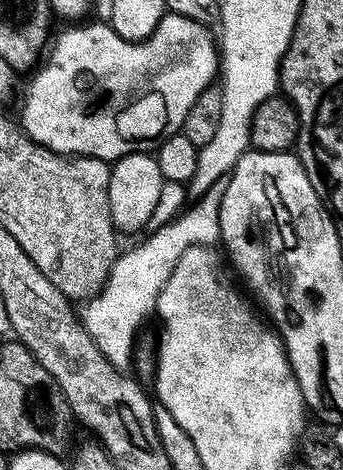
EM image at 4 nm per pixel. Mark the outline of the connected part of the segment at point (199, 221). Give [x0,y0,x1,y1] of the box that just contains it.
[80,180,226,370]

